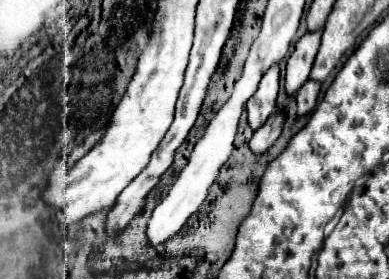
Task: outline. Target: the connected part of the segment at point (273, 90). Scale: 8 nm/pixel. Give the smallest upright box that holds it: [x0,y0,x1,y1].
[246,67,280,129]

